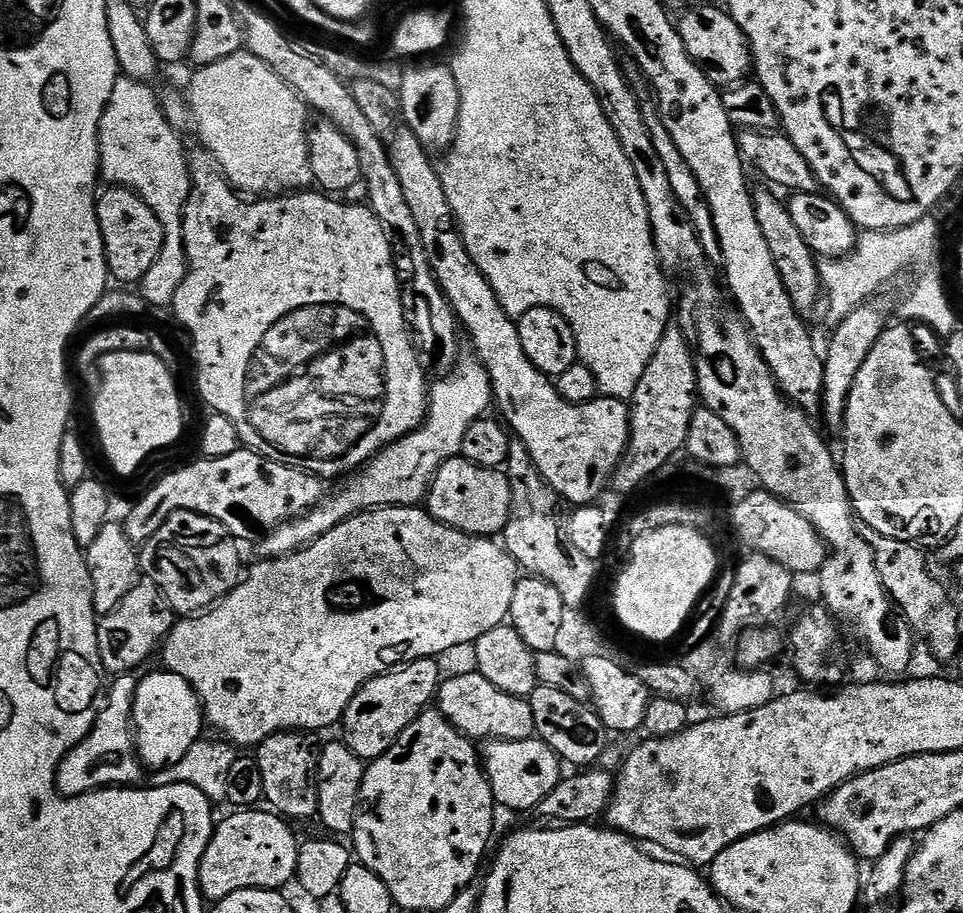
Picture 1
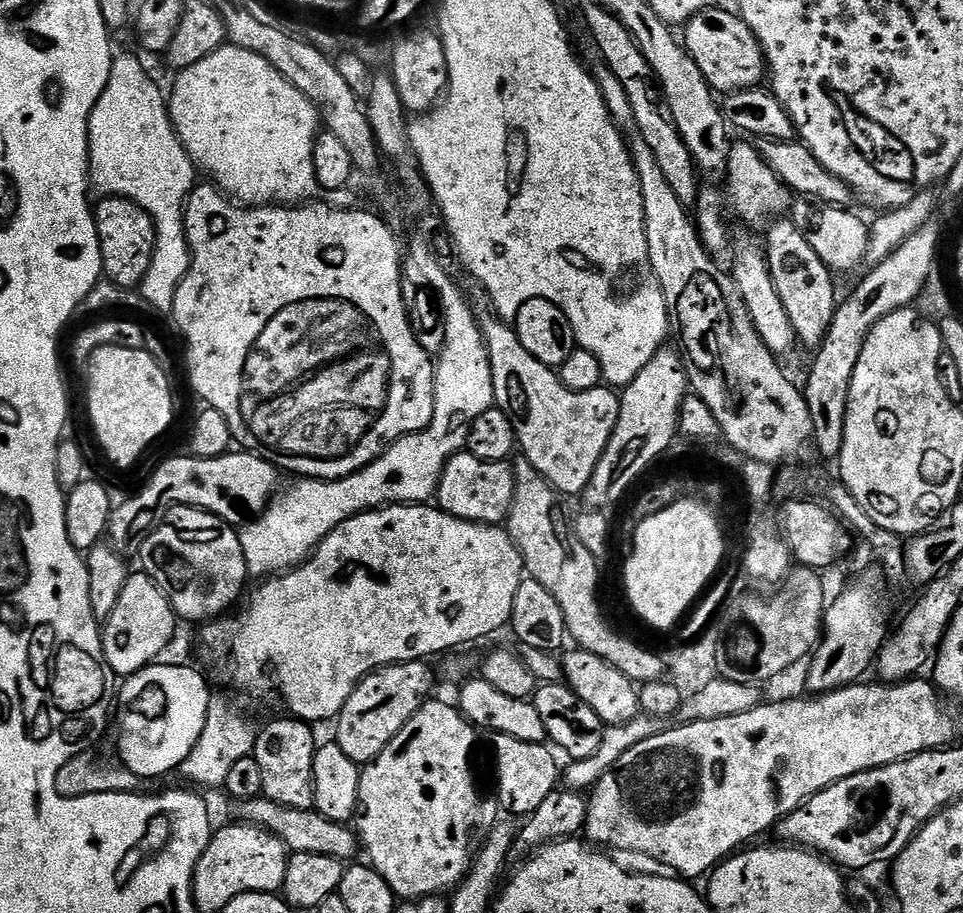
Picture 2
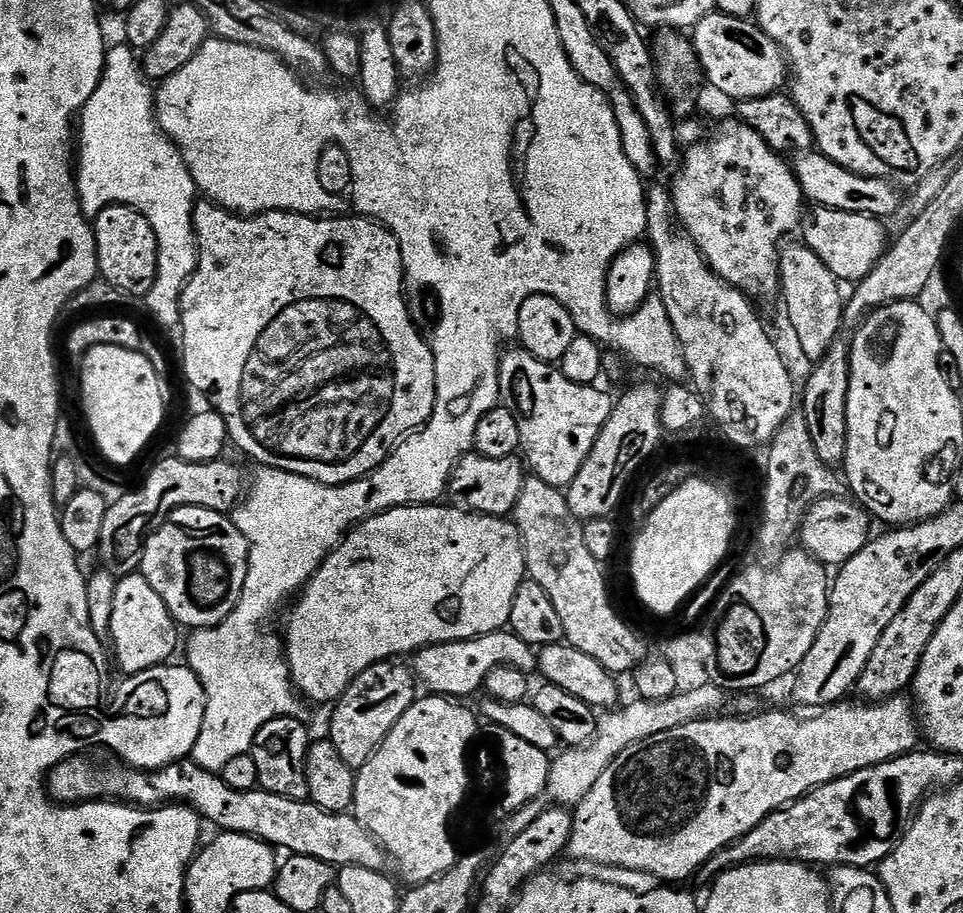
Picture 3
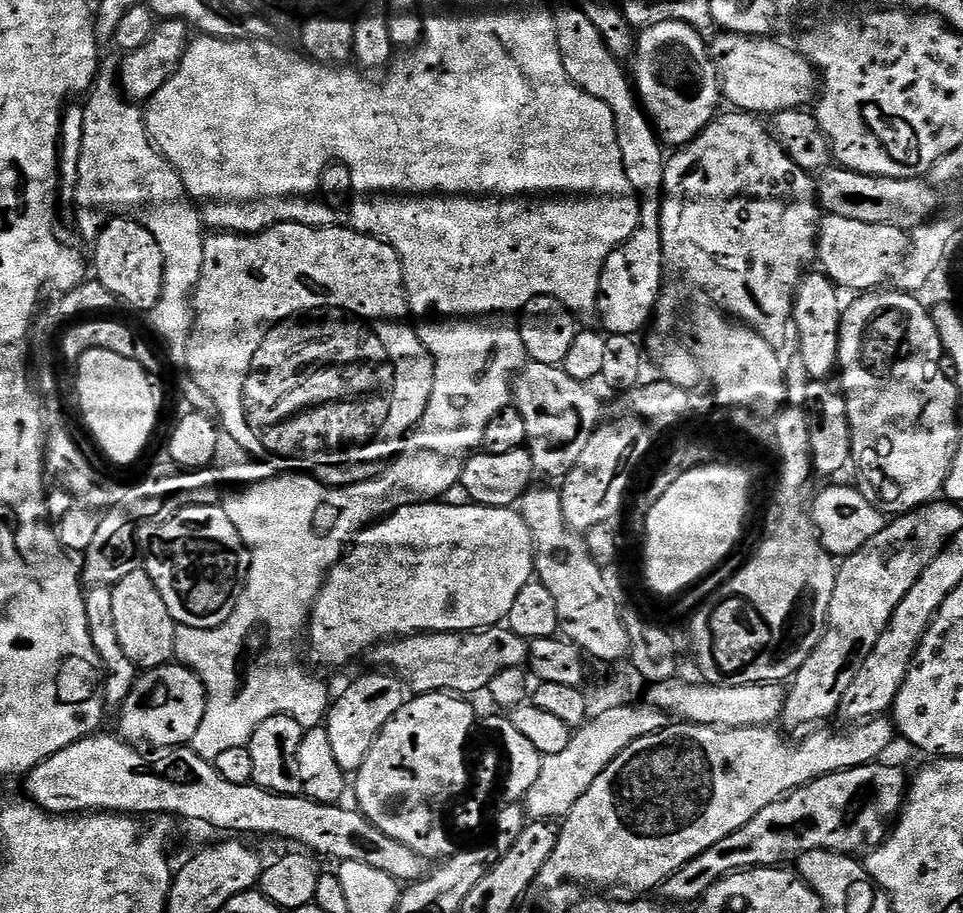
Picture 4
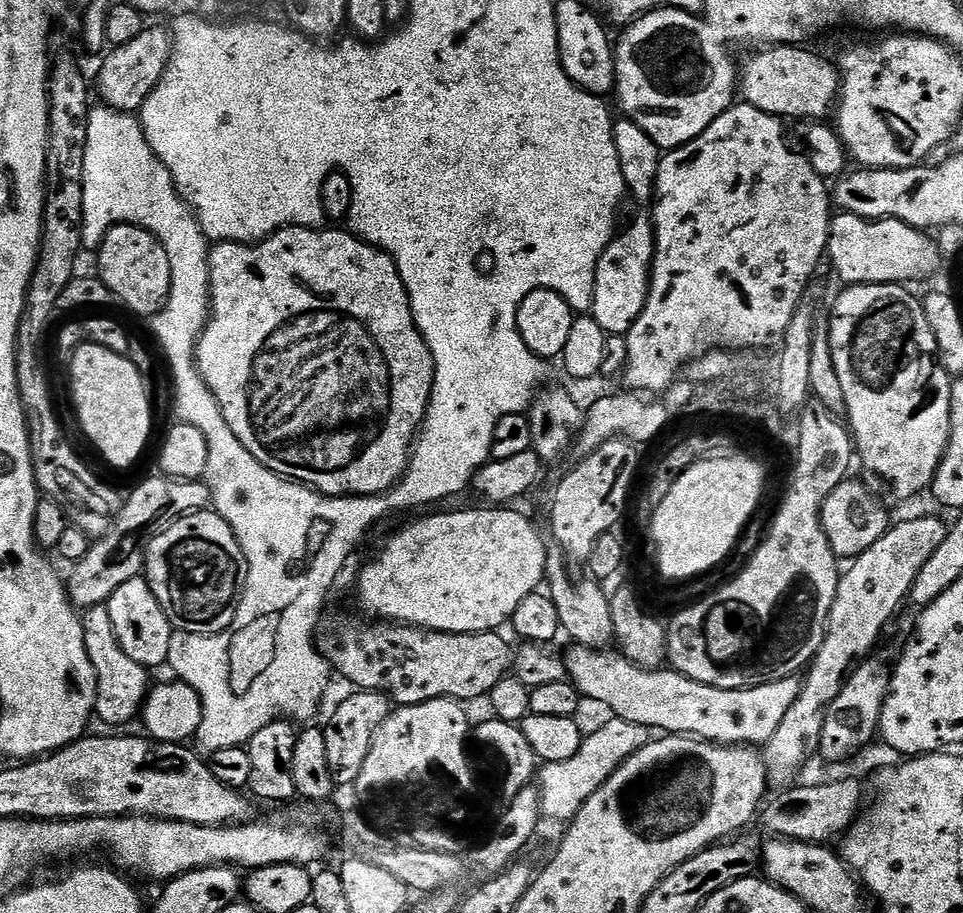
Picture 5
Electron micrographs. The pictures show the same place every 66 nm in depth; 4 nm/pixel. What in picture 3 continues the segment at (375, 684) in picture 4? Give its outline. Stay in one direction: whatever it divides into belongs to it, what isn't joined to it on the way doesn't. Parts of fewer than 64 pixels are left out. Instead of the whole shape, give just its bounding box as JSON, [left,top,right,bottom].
[326,662,418,770]

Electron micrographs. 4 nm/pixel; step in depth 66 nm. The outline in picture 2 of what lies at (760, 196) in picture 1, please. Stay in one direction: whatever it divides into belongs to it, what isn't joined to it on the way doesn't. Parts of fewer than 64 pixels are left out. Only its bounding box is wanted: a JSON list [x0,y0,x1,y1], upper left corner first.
[766,218,838,350]

